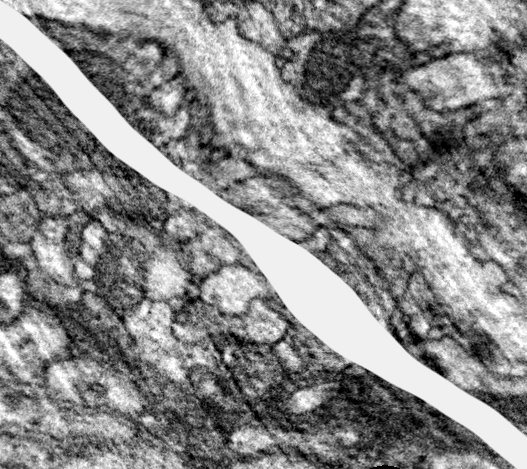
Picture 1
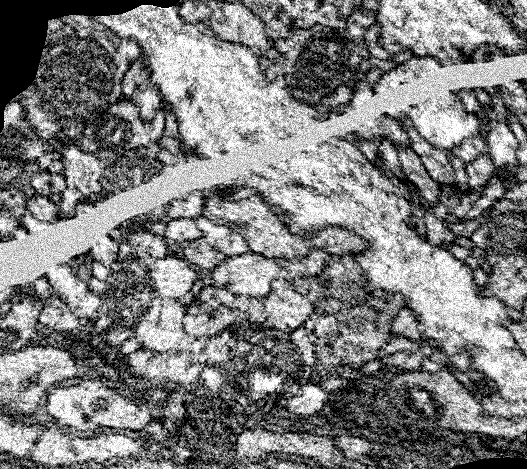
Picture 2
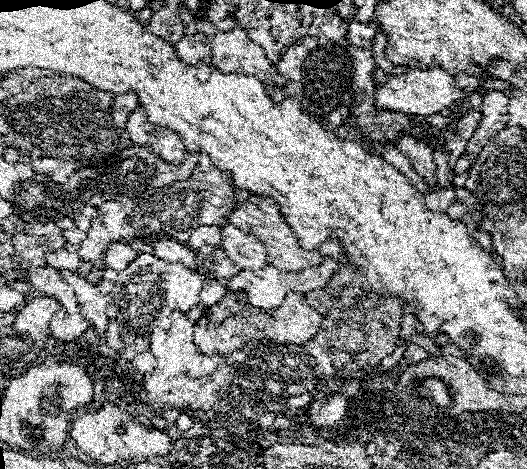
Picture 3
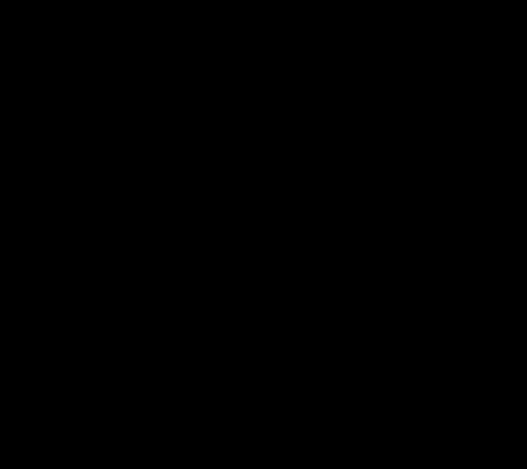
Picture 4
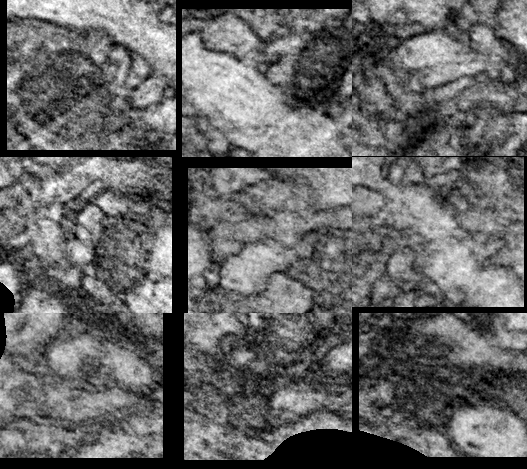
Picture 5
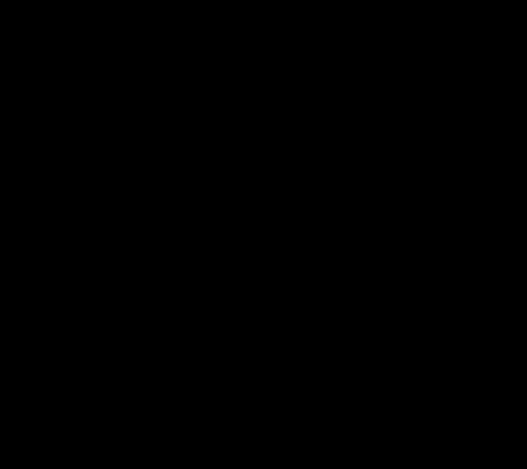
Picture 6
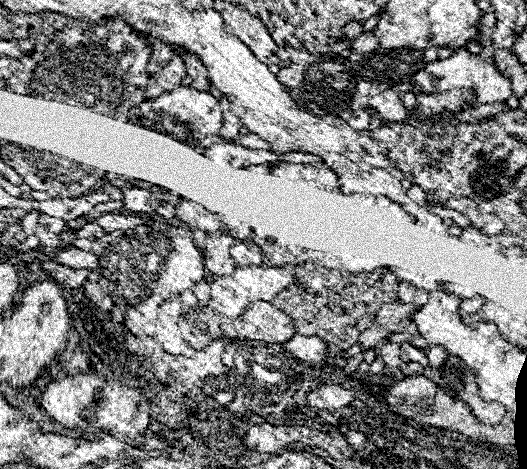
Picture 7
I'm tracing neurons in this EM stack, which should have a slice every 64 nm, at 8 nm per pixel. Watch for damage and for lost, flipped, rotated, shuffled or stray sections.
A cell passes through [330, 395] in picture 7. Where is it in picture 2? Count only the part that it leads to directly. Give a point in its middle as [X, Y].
[310, 398]

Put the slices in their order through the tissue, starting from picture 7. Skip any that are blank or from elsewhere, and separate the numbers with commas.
7, 5, 1, 2, 3

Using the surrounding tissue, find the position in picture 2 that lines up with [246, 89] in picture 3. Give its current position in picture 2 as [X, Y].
[239, 59]

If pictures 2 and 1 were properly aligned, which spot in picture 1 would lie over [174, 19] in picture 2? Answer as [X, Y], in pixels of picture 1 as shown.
[204, 18]

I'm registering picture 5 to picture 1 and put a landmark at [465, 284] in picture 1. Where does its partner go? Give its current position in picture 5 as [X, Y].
[453, 258]

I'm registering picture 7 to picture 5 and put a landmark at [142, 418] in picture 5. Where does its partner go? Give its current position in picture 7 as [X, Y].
[135, 468]

